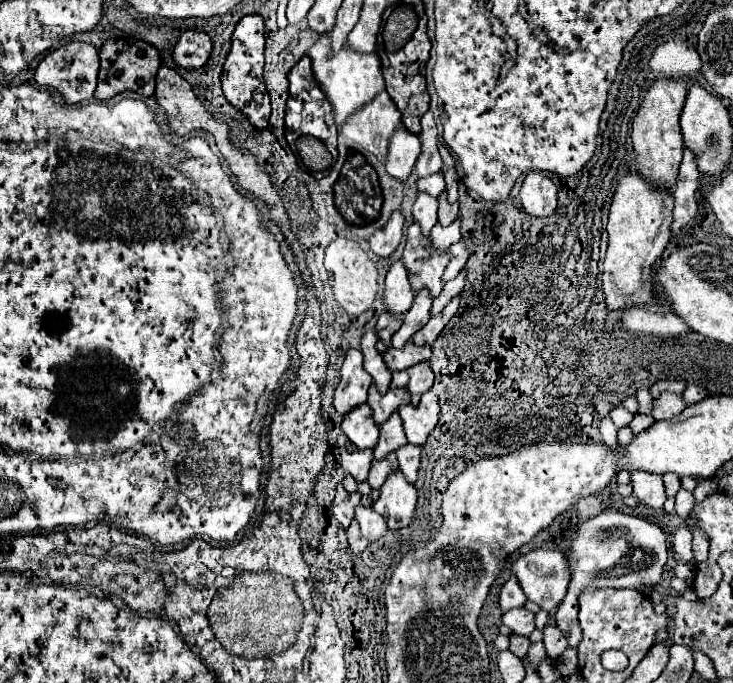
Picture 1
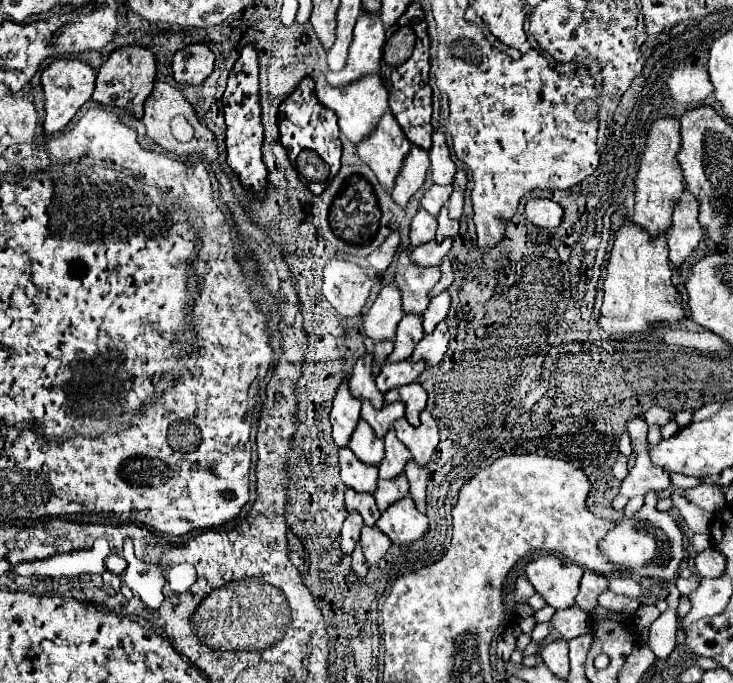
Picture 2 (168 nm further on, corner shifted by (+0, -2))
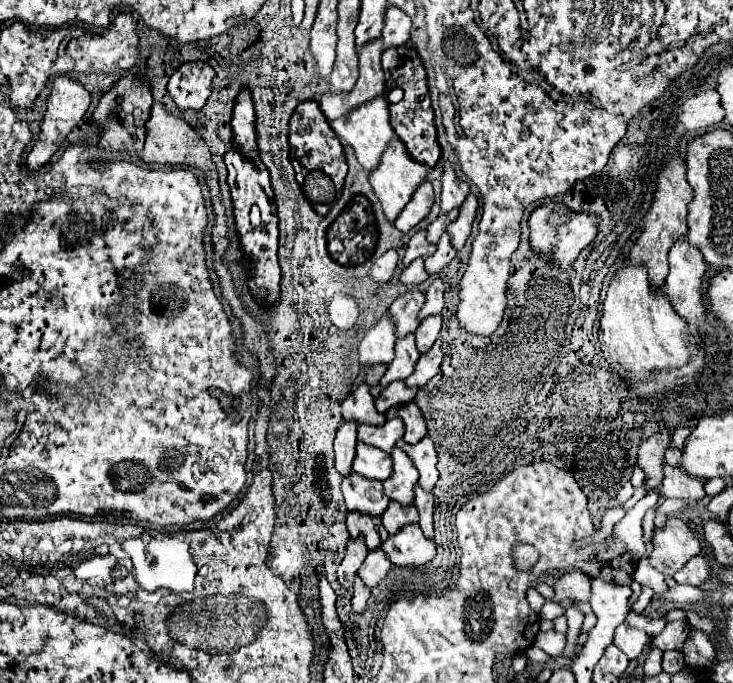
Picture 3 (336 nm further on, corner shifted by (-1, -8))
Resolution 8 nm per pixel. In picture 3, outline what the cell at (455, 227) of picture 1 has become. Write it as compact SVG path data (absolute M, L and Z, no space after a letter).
M418 257L418 259L414 259L414 261L402 271L400 283L404 283L404 285L420 285L420 283L424 283L428 277L430 277L430 275L428 275L428 271L424 269L424 259Z

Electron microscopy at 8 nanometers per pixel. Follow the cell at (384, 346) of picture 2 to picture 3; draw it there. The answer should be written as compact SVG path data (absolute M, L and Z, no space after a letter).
M376 363L374 367L368 367L368 369L366 369L364 381L366 381L370 387L372 387L372 385L378 385L380 379L382 379L382 375L384 375L384 371L386 371L386 365L384 365L384 363Z

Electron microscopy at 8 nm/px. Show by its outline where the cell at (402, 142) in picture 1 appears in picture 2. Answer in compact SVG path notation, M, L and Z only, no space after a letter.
M413 145L413 151L407 155L403 169L401 169L401 175L397 177L395 189L391 193L391 197L397 205L407 207L409 199L423 187L425 177L427 177L427 169L429 169L427 151Z

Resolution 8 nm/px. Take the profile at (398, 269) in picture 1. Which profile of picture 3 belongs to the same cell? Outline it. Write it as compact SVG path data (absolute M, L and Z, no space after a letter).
M390 315L380 317L364 335L358 353L362 365L374 363L390 363L394 359L394 341L396 341L396 327Z

